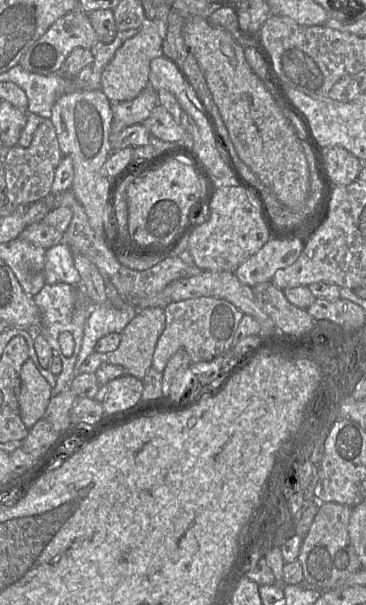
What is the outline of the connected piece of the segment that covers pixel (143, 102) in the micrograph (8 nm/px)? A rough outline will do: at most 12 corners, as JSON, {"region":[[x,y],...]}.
{"region":[[148,86],[136,98],[111,102],[124,127],[143,123],[159,105]]}

